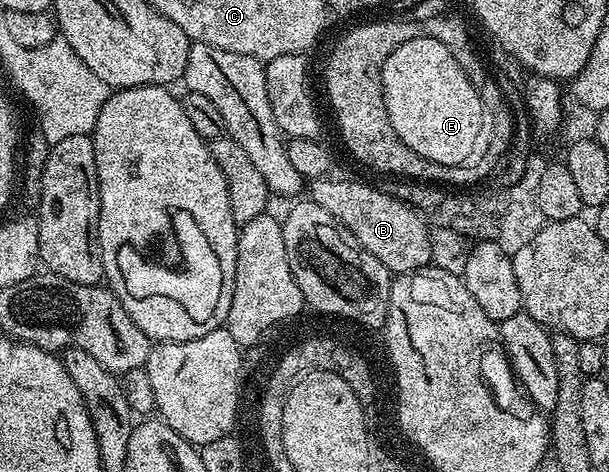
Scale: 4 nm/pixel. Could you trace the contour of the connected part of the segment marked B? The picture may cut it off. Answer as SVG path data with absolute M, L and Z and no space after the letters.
M325 176L311 183L310 200L325 212L330 212L338 224L342 224L370 252L378 256L382 264L393 275L409 274L411 270L425 269L432 258L432 241L429 225L420 218L412 206L400 198L371 186L368 182L355 182L352 178Z

